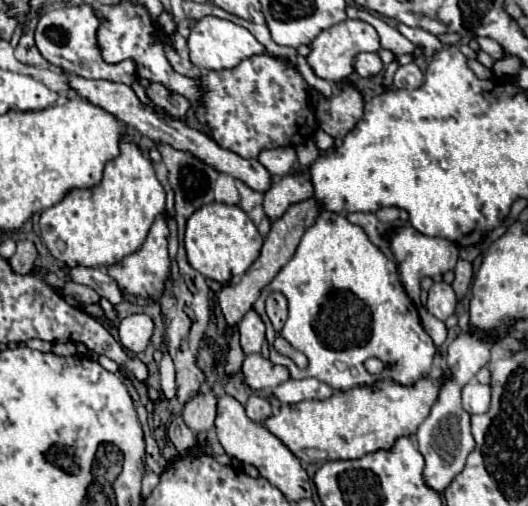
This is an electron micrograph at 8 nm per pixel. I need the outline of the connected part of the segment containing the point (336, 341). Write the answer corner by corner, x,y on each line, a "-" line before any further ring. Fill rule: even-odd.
322,210
314,226
304,232
294,258
262,290
260,298
254,302
254,310
266,324
270,360
286,366
292,378
312,376
334,390
372,386
378,380
414,386
414,382
430,374
438,352
420,322
416,306
400,282
396,262
386,258
360,226
350,224
342,214
326,210
-
270,292
282,292
288,300
288,318
282,326
282,336
296,350
306,354
306,370
300,370
290,358
278,354
272,346
274,326
264,312
264,302
-
372,356
382,362
394,362
396,370
382,370
382,374
372,376
364,368
364,360

